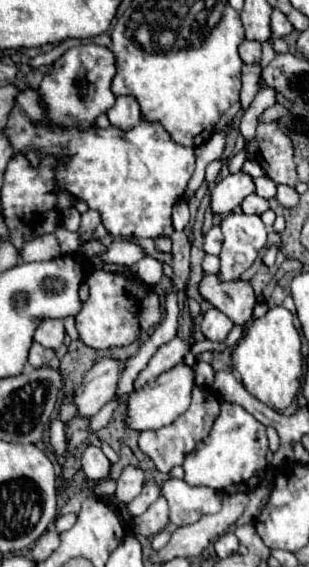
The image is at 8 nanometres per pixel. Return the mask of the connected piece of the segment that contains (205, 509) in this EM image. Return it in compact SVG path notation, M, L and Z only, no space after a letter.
M167 479L161 493L169 503L169 521L175 527L191 525L207 513L217 513L223 503L223 493L207 487L191 487L183 479Z

